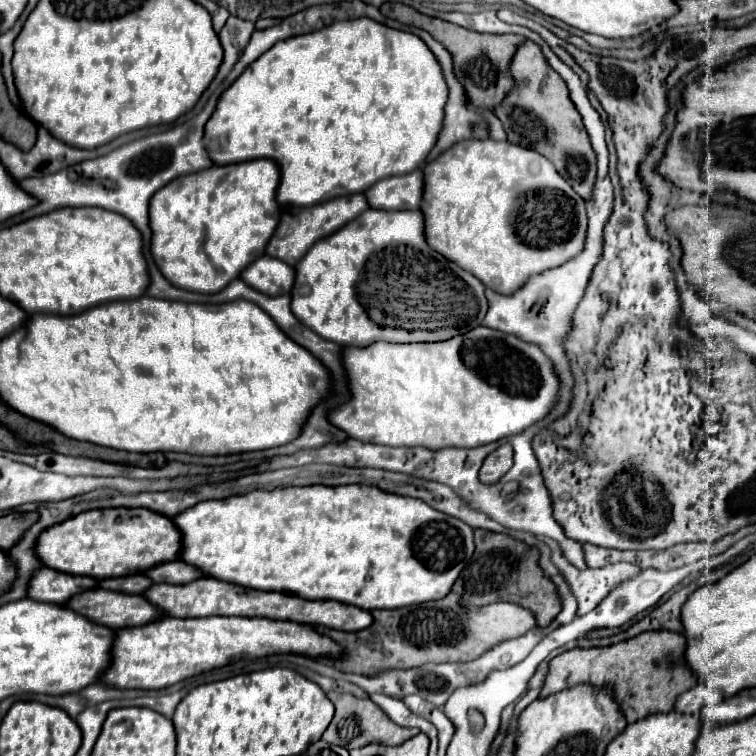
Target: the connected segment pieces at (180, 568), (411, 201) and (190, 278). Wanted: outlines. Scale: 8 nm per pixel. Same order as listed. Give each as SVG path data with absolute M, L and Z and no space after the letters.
M173 560L173 562L163 562L151 570L147 570L147 576L151 576L153 582L167 582L167 584L187 584L191 580L205 578L205 574L183 562L183 560Z
M415 170L407 176L391 176L379 180L375 188L369 188L369 208L381 210L419 210L423 196L423 172Z
M261 158L229 166L211 166L207 170L185 174L171 184L163 186L149 204L149 224L153 232L151 256L161 274L175 286L191 292L219 292L231 280L235 280L243 268L263 256L267 240L277 228L279 206L275 202L275 190L279 186L279 168L275 162Z

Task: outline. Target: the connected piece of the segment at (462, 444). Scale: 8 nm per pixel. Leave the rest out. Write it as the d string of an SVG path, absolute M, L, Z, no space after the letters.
M473 328L471 332L463 334L463 336L455 336L447 342L439 342L439 344L387 344L387 342L375 342L367 348L343 348L343 356L341 356L347 380L349 380L349 390L351 390L351 398L345 404L339 404L337 408L333 408L327 418L333 426L337 426L339 430L343 430L349 438L357 438L363 442L371 442L371 444L387 444L387 446L425 446L431 450L439 450L439 448L447 448L447 446L459 446L459 448L475 448L487 442L497 442L505 436L513 436L523 432L527 426L535 424L537 420L541 420L553 406L555 398L557 398L557 376L553 374L551 362L549 358L541 352L539 346L529 344L519 340L517 336L511 334L503 334L499 330L491 330L491 328Z

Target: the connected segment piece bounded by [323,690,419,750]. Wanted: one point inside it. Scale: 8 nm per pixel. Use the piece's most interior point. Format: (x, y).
(358, 722)

